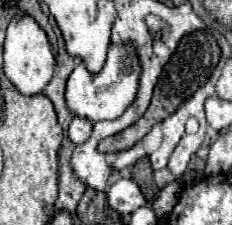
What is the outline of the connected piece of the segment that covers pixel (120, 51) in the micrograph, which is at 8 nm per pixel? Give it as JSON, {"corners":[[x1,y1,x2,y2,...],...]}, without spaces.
{"corners":[[110,46,104,70,100,74,88,74,86,66,80,62,68,78,66,84,66,106,72,114,80,118,88,118,92,122,98,120,114,120,124,114,124,110,136,98,136,86,140,80,140,62,132,46]]}

